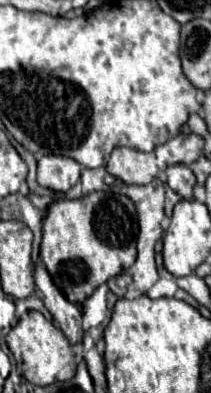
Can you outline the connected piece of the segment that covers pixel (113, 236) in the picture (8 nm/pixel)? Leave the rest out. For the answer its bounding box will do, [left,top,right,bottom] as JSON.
[40,190,136,304]

